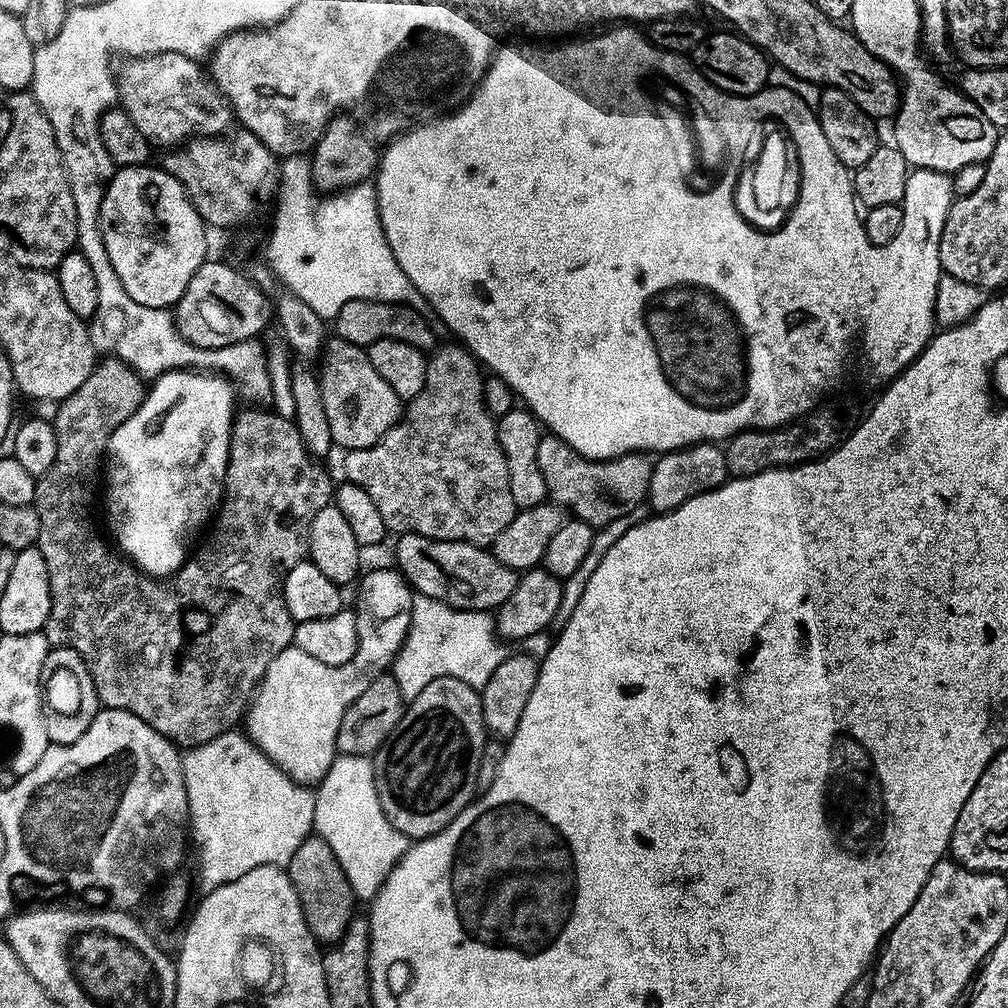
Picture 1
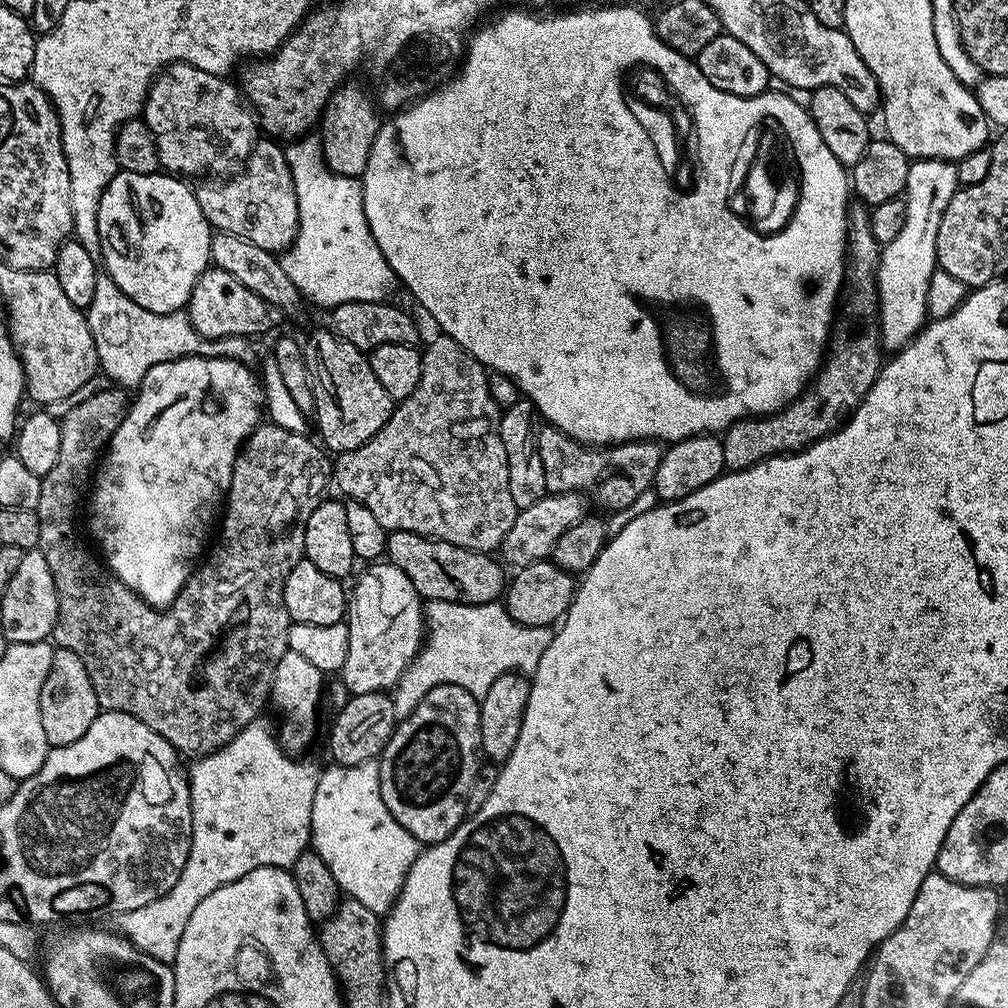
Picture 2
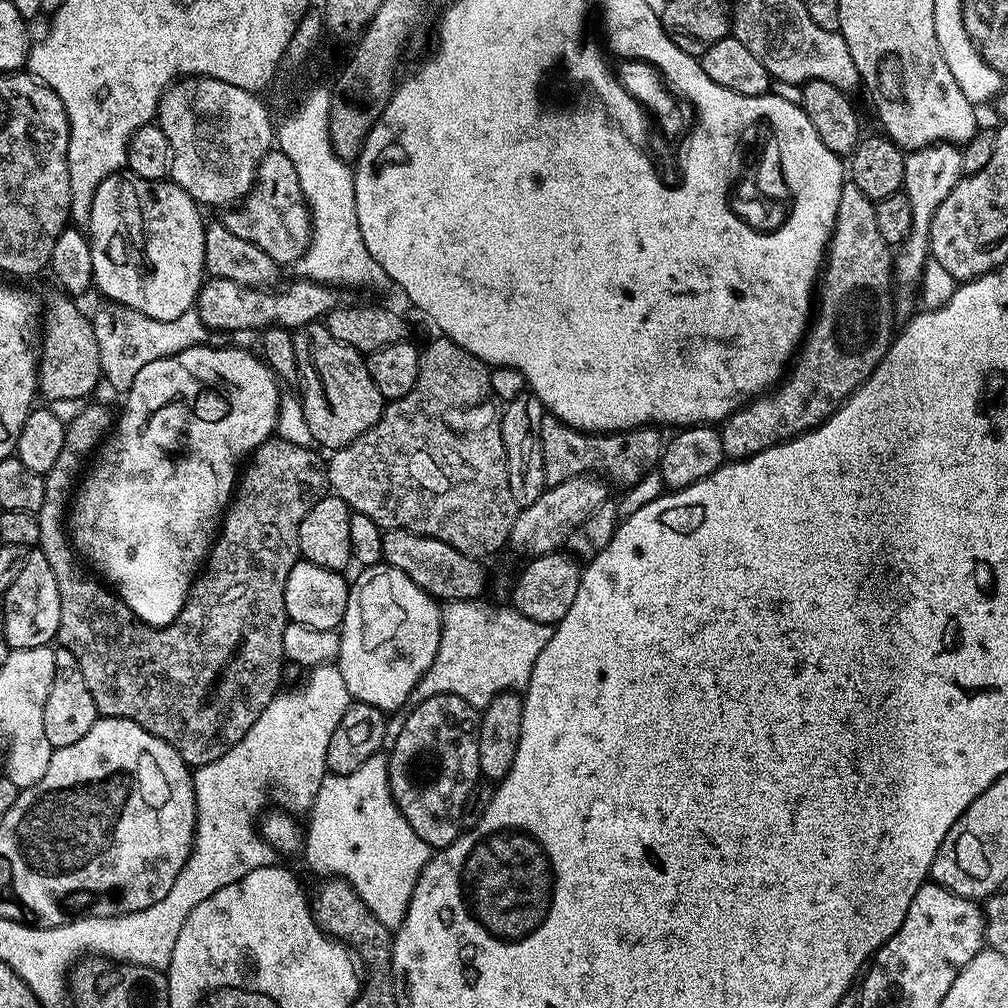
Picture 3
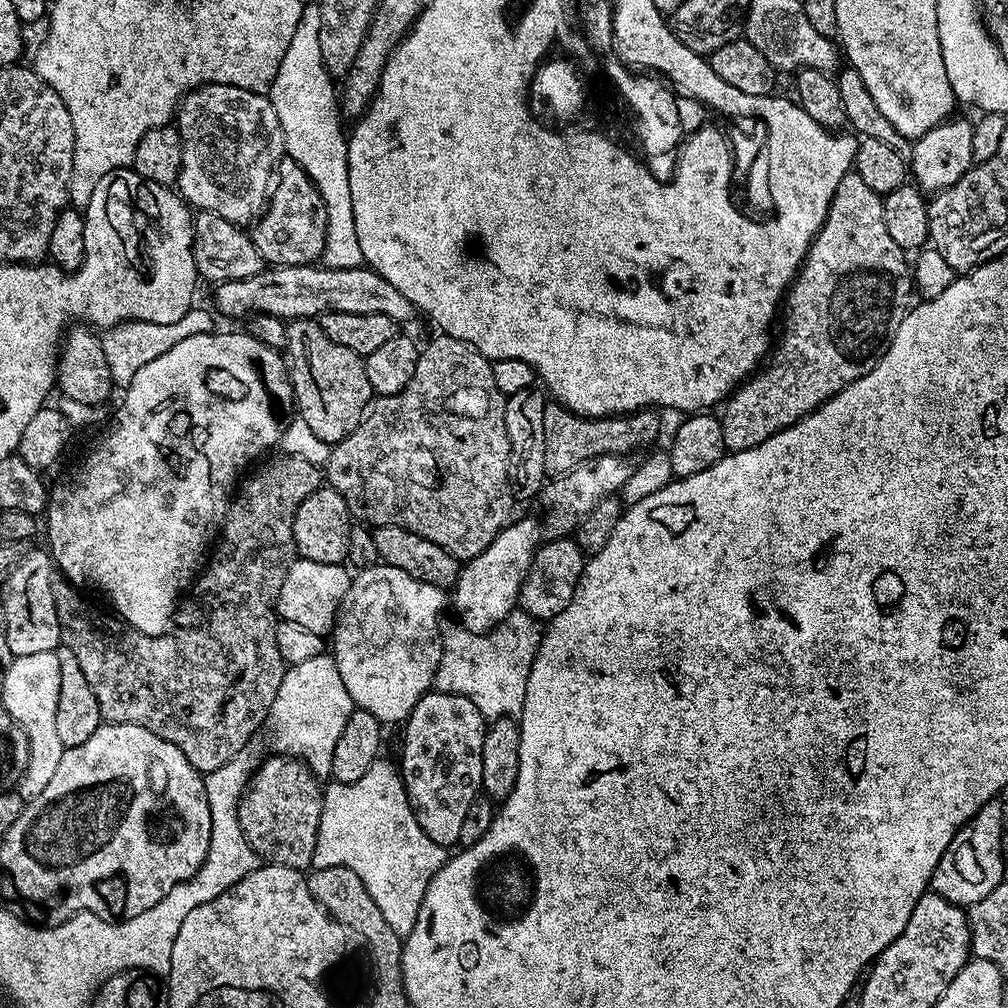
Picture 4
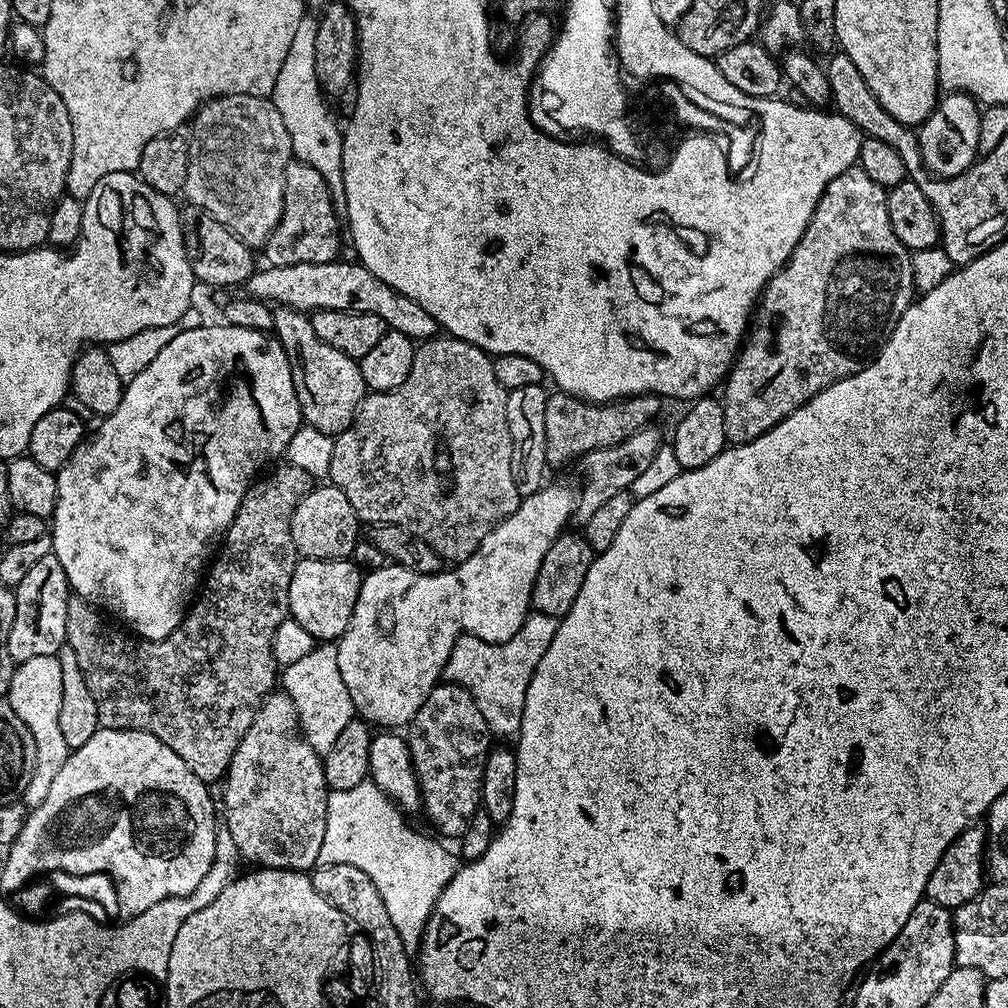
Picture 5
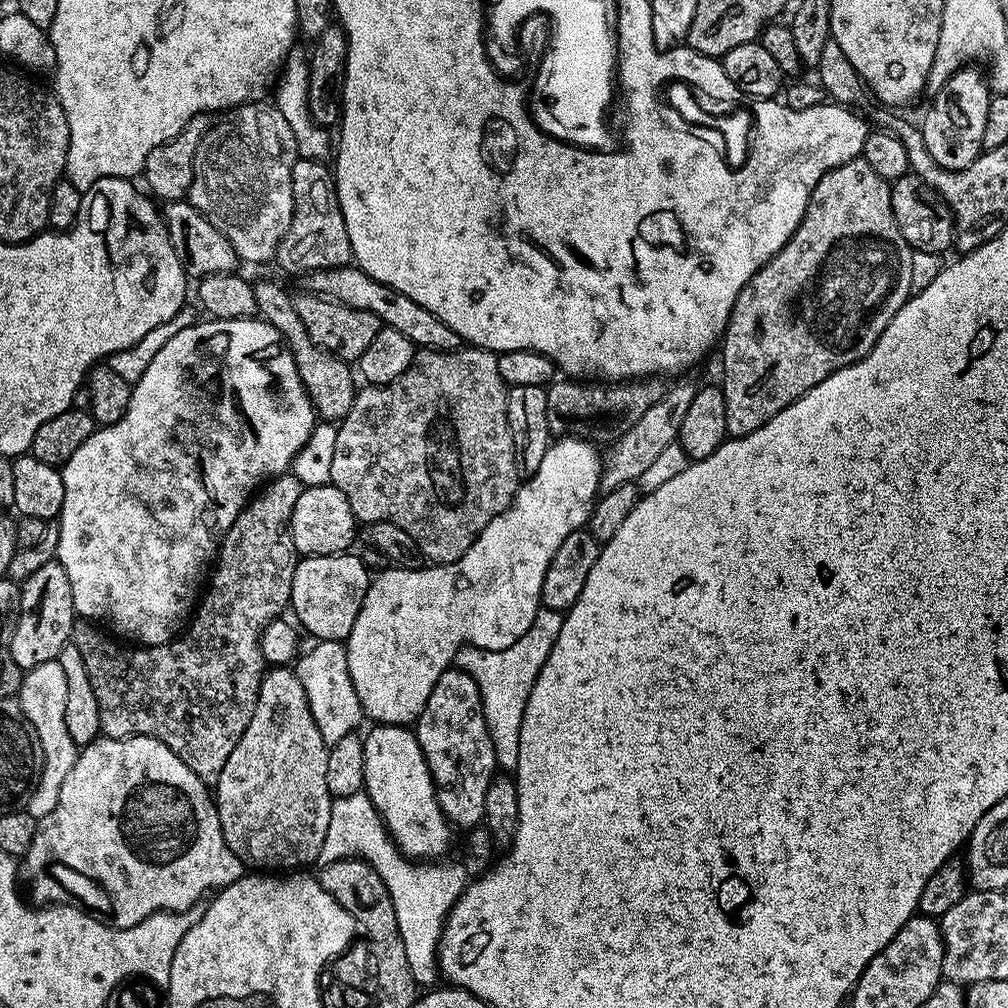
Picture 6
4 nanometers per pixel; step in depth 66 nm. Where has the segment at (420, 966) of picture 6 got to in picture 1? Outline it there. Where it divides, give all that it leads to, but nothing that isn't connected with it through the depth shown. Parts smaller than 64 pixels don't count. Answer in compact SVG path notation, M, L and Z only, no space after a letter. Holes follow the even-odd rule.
M337 755L335 762L326 770L315 789L316 805L314 806L314 832L334 850L334 858L338 858L338 866L346 874L346 882L350 882L352 893L361 901L371 901L373 896L386 882L390 870L404 857L410 847L409 837L404 836L393 826L390 818L382 810L382 802L376 789L376 765L367 756Z

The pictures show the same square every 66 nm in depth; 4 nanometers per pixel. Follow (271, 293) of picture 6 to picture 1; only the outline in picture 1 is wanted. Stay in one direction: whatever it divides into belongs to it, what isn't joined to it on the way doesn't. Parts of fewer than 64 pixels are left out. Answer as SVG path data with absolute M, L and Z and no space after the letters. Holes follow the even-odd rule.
M339 338L324 341L322 361L324 372L319 373L322 407L330 426L330 438L340 450L369 448L378 443L404 415L405 405L394 389L370 366L367 351Z

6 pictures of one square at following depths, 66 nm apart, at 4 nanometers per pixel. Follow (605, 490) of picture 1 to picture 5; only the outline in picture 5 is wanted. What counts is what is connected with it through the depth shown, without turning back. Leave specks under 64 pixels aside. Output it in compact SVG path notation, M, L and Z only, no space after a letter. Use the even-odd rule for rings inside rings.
M549 391L544 403L544 458L549 465L579 461L590 450L609 448L649 427L660 412L661 397L625 396L611 404L590 404L568 392Z

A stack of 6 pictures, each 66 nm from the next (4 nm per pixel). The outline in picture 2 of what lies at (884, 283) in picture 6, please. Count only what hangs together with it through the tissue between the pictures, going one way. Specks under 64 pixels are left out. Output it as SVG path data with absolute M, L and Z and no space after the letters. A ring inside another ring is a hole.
M864 206L856 207L848 213L847 295L843 297L834 320L826 359L821 363L820 371L813 376L811 384L801 392L797 400L769 416L748 416L724 429L722 458L725 469L741 472L758 462L770 459L771 456L801 452L824 436L829 436L836 431L842 417L860 405L861 399L872 389L880 375L882 341L876 266L880 263L882 246L870 230L869 209Z

